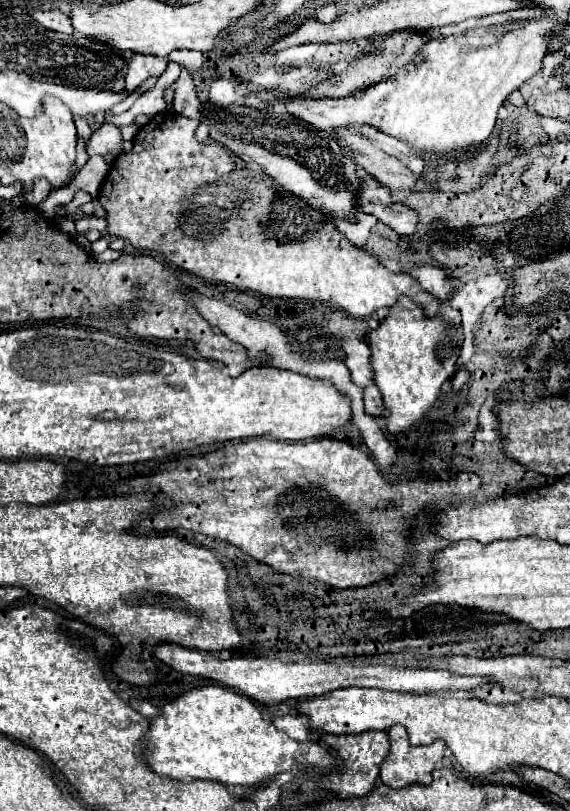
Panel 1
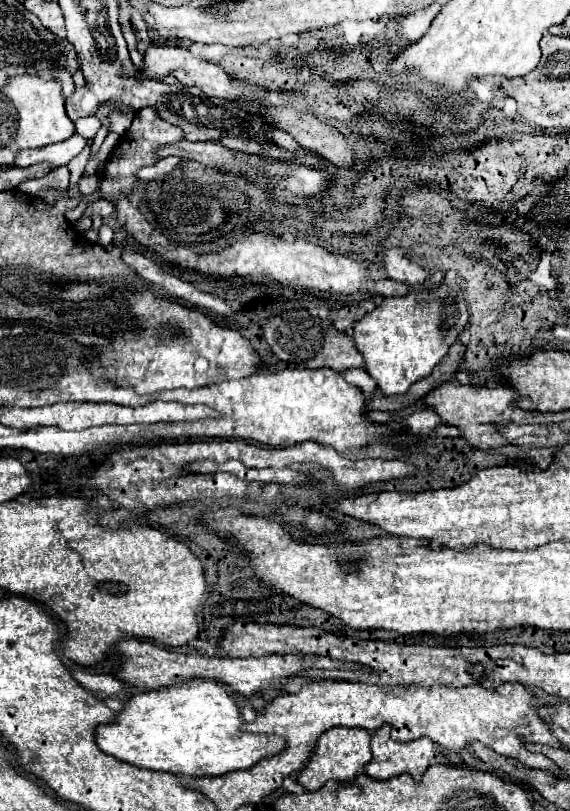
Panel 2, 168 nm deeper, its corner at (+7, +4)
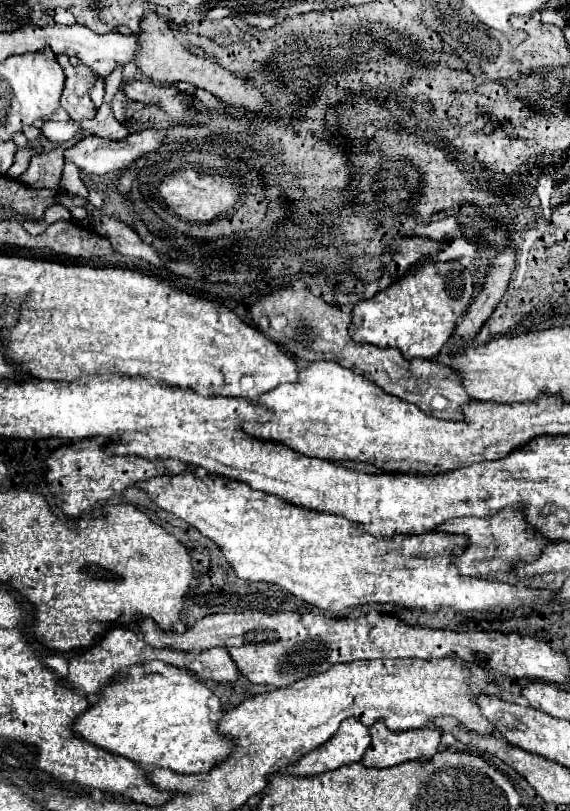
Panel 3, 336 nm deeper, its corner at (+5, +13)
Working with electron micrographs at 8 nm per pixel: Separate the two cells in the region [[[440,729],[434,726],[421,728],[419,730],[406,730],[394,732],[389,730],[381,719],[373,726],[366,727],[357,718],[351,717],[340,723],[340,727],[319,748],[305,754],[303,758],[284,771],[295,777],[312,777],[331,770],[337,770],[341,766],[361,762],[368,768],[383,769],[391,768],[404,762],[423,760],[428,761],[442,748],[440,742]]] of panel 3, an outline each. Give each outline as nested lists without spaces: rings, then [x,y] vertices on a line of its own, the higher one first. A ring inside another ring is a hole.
[[[347,718],[340,723],[328,742],[305,754],[284,772],[295,777],[312,777],[353,762],[361,762],[370,743],[369,727],[357,718]]]
[[[381,719],[369,726],[369,731],[371,743],[361,760],[368,768],[383,769],[409,761],[428,761],[442,748],[442,731],[434,726],[394,732]]]

